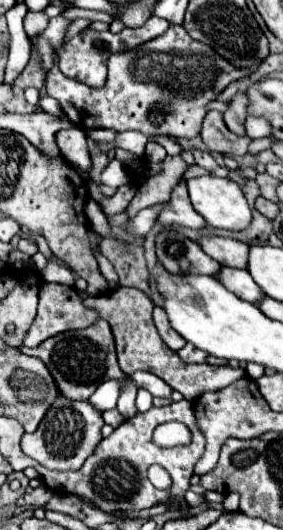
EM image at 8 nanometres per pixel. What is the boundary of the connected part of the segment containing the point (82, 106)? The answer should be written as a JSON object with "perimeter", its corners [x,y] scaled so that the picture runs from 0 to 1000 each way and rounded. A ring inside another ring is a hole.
{"perimeter":[[[601,49],[572,68],[551,68],[551,72],[537,72],[537,75],[523,75],[523,79],[509,79],[509,83],[466,91],[466,94],[431,94],[431,98],[389,102],[389,109],[382,109],[382,151],[375,151],[375,158],[367,158],[360,166],[311,166],[304,158],[226,143],[226,140],[198,128],[198,109],[191,109],[184,132],[163,140],[163,174],[170,174],[170,181],[184,181],[184,185],[198,185],[198,189],[212,192],[212,200],[219,200],[219,208],[226,208],[226,219],[233,219],[261,238],[283,238],[283,242],[297,242],[297,245],[325,245],[325,242],[396,242],[396,245],[417,245],[417,249],[431,249],[431,245],[495,245],[495,249],[509,249],[509,253],[530,257],[530,260],[537,260],[544,253],[601,253],[601,257],[615,257],[615,260],[664,260],[664,264],[671,264],[671,260],[686,260],[686,257],[707,253],[707,238],[714,238],[714,226],[721,226],[721,219],[728,219],[728,196],[749,192],[749,189],[763,189],[763,181],[770,181],[813,155],[827,155],[827,151],[841,151],[841,147],[855,147],[855,143],[876,143],[890,132],[905,132],[905,128],[883,128],[883,132],[820,128],[799,113],[777,113],[777,106],[763,106],[763,98],[756,98],[749,91],[728,91],[728,83],[707,83],[707,79],[678,75],[678,72],[664,68],[664,60],[657,60],[643,49]]]}

